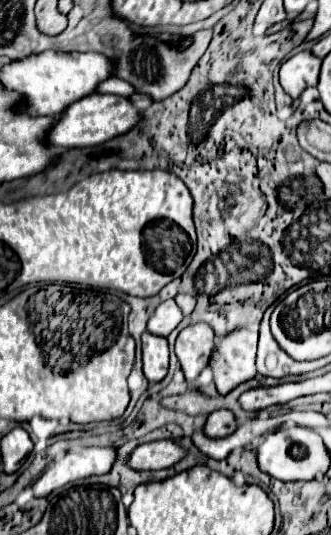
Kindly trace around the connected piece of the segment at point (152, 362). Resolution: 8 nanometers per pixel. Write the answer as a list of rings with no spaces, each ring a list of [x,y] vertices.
[[[150,332],[142,334],[142,362],[148,382],[160,382],[168,372],[168,340]]]

